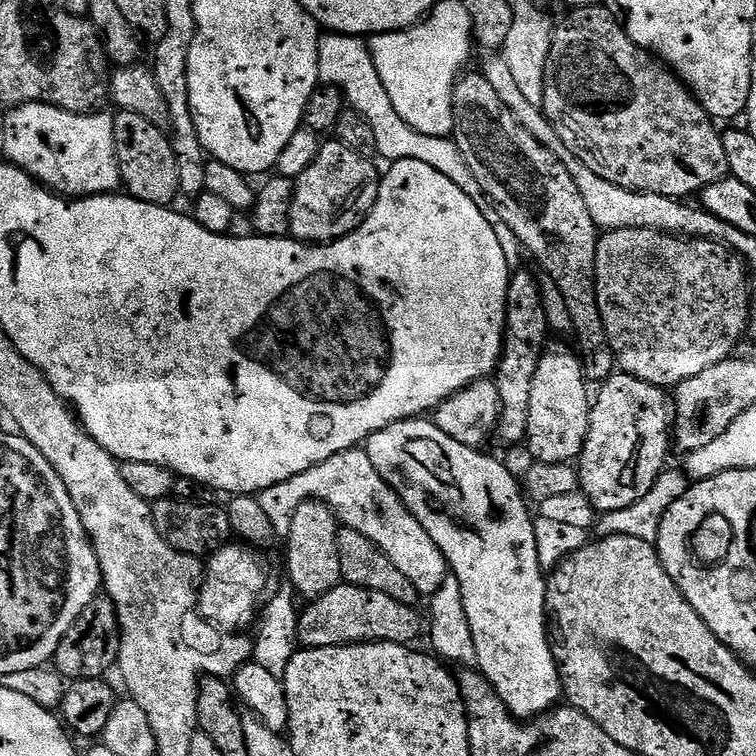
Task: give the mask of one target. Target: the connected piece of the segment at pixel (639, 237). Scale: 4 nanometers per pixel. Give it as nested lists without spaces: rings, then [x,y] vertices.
[[[654,230],[604,232],[596,251],[596,290],[602,322],[621,373],[665,390],[729,359],[749,324],[748,275],[743,260],[713,240],[668,236]]]

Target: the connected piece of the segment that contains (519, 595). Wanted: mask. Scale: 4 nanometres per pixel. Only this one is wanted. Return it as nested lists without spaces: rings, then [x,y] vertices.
[[[428,418],[391,424],[368,437],[366,451],[370,462],[374,462],[374,470],[404,499],[414,518],[422,522],[422,530],[426,530],[438,550],[442,550],[451,575],[462,590],[470,634],[474,634],[475,667],[480,675],[492,683],[498,698],[502,698],[508,711],[521,722],[553,711],[561,703],[562,685],[550,639],[548,582],[539,562],[536,521],[533,514],[528,513],[529,501],[518,476],[502,461],[483,456],[483,451],[462,446],[462,442],[454,442],[450,434],[442,434],[440,427]]]

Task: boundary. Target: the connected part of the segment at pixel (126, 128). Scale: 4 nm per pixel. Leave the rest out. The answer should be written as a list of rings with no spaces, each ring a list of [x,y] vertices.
[[[117,111],[112,116],[112,121],[114,122],[114,146],[120,167],[120,182],[126,189],[127,195],[147,204],[171,205],[173,203],[171,200],[177,199],[180,187],[178,186],[178,166],[174,162],[174,150],[169,133],[163,128],[154,126],[154,122],[146,122],[146,118],[141,118],[139,114]]]

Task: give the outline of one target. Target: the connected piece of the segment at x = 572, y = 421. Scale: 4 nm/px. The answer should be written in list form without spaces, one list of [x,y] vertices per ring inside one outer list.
[[[552,342],[552,343],[549,343],[547,347],[545,347],[544,353],[542,354],[542,358],[538,362],[538,370],[534,370],[534,382],[530,386],[530,418],[528,419],[528,434],[526,437],[526,445],[528,444],[529,454],[533,456],[531,459],[535,461],[535,463],[537,464],[572,464],[573,461],[575,461],[577,457],[579,457],[581,450],[584,449],[584,443],[586,442],[586,438],[588,437],[588,428],[590,427],[590,414],[592,413],[593,401],[590,399],[590,392],[588,396],[588,389],[590,389],[590,384],[588,380],[586,380],[584,377],[583,366],[581,364],[581,359],[578,355],[577,349],[572,346],[571,348],[567,348],[567,346],[564,345],[564,342],[556,342],[556,343],[560,343],[560,344],[555,344],[555,342]]]

